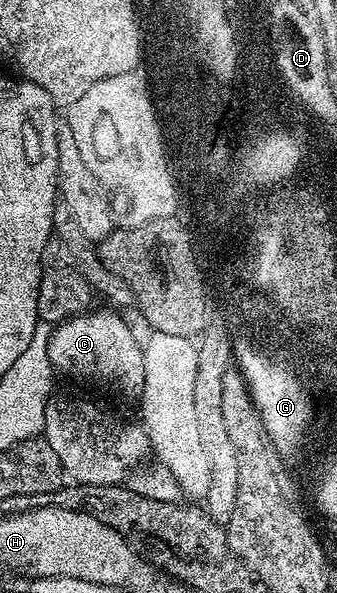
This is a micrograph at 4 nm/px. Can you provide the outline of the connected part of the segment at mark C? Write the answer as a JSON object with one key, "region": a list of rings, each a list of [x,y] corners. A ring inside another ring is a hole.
{"region":[[[101,308],[98,312],[86,310],[80,316],[56,325],[49,333],[49,357],[58,373],[66,372],[77,380],[90,380],[117,392],[140,393],[145,381],[145,349],[142,341],[137,341],[136,334],[129,329],[128,322],[120,316],[122,313],[109,308]]]}

